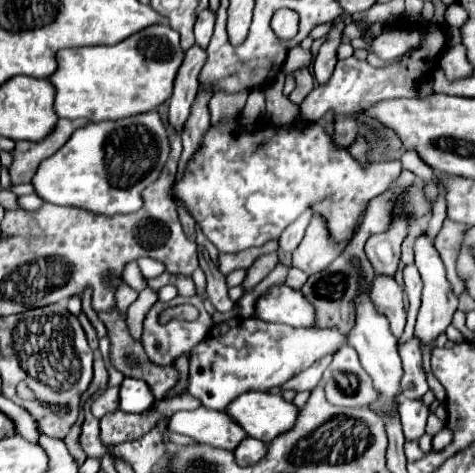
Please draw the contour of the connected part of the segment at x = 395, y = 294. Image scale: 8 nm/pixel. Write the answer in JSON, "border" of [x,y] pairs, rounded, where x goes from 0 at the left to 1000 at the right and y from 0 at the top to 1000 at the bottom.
{"border":[[[789,581],[777,632],[789,653],[815,670],[827,708],[844,712],[857,662],[848,653],[848,611],[836,603],[836,594],[819,581]]]}

